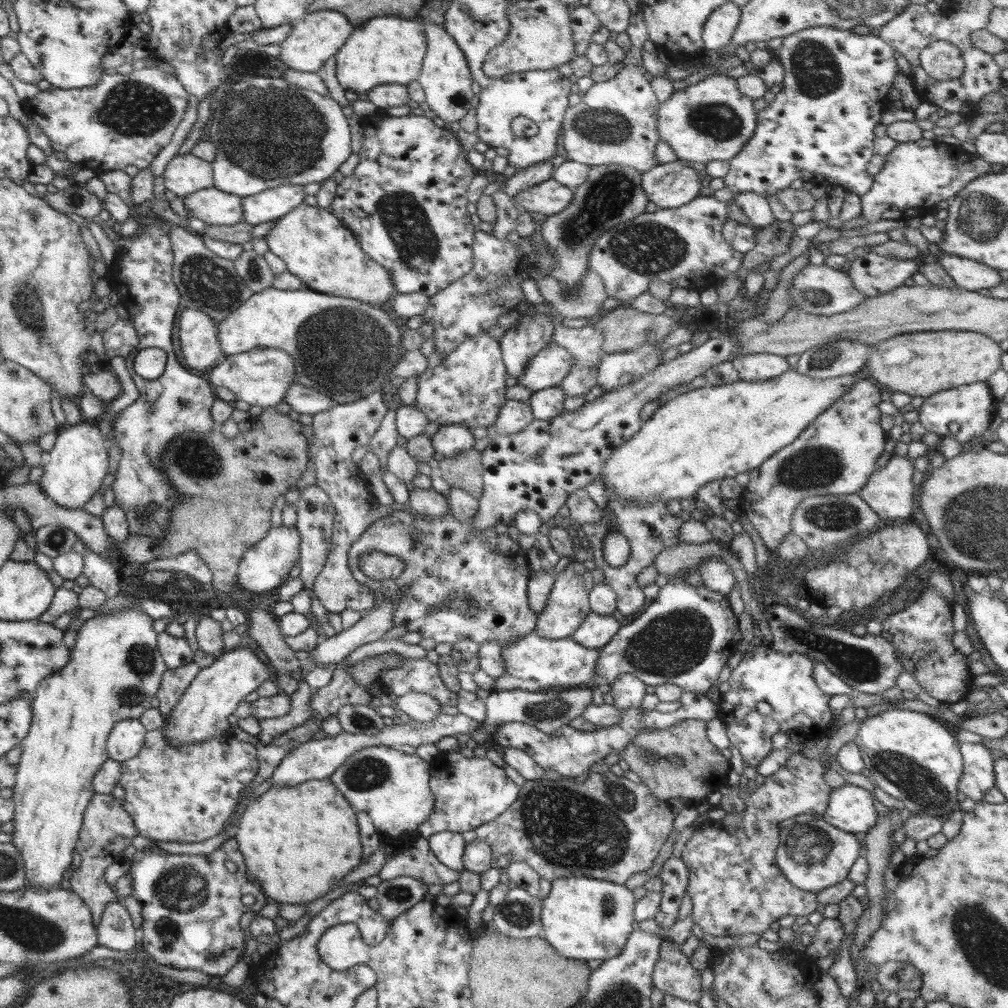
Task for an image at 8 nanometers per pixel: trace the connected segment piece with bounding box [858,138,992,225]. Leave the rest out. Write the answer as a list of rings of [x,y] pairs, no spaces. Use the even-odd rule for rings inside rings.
[[[935,139],[898,143],[885,157],[882,170],[873,175],[870,190],[860,197],[861,213],[858,216],[870,225],[879,220],[922,218],[934,211],[938,202],[950,201],[969,182],[992,170],[992,163],[962,149],[959,143],[952,146]]]

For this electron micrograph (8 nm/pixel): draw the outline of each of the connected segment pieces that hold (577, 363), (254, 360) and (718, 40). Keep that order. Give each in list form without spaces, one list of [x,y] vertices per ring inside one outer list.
[[[562,321],[553,322],[552,341],[560,344],[572,354],[574,364],[559,384],[568,398],[585,396],[598,384],[598,363],[604,353],[604,334],[593,324],[582,328],[565,326]]]
[[[258,347],[253,351],[223,357],[212,368],[208,382],[213,388],[226,387],[235,394],[237,400],[247,402],[252,407],[263,409],[267,406],[275,407],[284,401],[284,396],[286,396],[290,384],[294,383],[296,370],[296,360],[292,358],[292,355],[286,354],[286,351]]]
[[[731,1],[726,2],[722,7],[716,8],[706,20],[702,32],[705,49],[718,52],[724,49],[732,41],[740,17],[740,8],[736,7]]]

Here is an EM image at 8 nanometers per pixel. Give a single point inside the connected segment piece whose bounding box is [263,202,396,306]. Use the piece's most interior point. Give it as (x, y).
(318, 249)

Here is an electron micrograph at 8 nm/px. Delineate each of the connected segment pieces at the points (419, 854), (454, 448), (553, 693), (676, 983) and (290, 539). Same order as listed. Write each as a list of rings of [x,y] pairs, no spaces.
[[[418,838],[411,848],[402,848],[398,856],[386,859],[386,863],[378,870],[378,878],[382,881],[392,880],[398,876],[412,876],[422,884],[450,884],[459,879],[461,871],[452,870],[442,864],[434,853],[428,850],[429,842]]]
[[[446,424],[431,436],[431,443],[435,452],[440,452],[445,458],[455,458],[460,452],[473,448],[475,439],[471,429],[458,424]]]
[[[580,686],[570,690],[553,689],[548,692],[530,692],[524,690],[491,691],[485,700],[486,718],[470,733],[470,745],[480,746],[490,737],[491,732],[504,722],[524,722],[542,730],[544,734],[554,734],[561,726],[569,724],[574,718],[582,716],[586,705],[592,703],[592,688]]]
[[[663,940],[660,959],[652,976],[653,987],[663,994],[677,996],[688,1002],[698,1002],[702,996],[701,975],[691,966],[680,947]]]
[[[280,525],[270,528],[263,540],[242,554],[242,560],[238,564],[238,582],[236,584],[255,594],[279,587],[289,578],[290,570],[298,564],[301,543],[302,538],[295,526]]]

